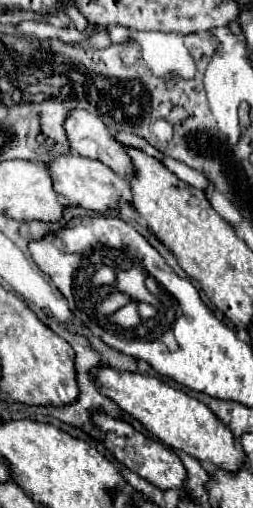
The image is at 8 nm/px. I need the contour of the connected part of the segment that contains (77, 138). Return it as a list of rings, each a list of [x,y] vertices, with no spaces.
[[[69,111],[63,121],[63,129],[67,133],[71,151],[105,163],[121,177],[129,177],[133,173],[133,165],[129,155],[125,153],[125,145],[119,143],[109,133],[107,125],[99,117],[91,115],[91,111]]]

